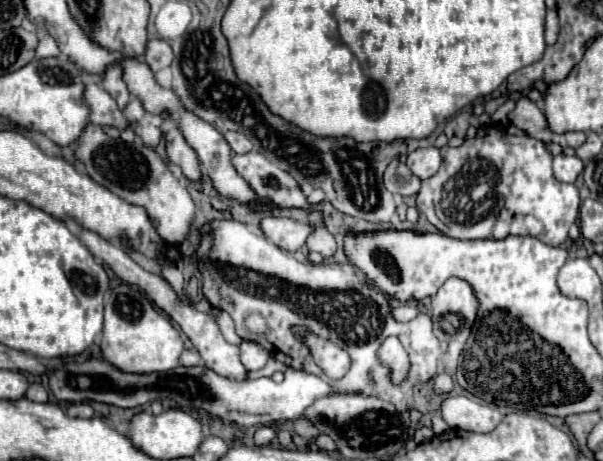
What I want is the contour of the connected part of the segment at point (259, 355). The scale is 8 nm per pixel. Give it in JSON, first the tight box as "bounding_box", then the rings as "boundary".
{"bounding_box":[240,341,270,371],"boundary":[[[242,341],[242,345],[240,345],[240,361],[248,371],[262,369],[266,365],[268,357],[270,357],[270,353],[266,353],[266,349],[262,349],[258,343]]]}

